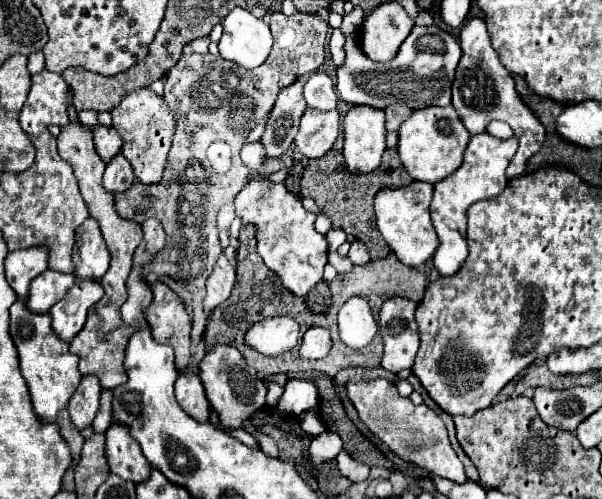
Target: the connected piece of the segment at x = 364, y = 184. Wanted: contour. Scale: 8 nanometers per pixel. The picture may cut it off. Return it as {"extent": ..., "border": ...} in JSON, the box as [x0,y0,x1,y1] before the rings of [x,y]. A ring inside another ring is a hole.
{"extent":[300,149,412,261],"border":[[[386,149],[382,157],[382,165],[366,175],[354,175],[344,169],[344,159],[338,151],[328,151],[318,159],[310,159],[304,173],[300,175],[300,195],[310,197],[316,201],[320,211],[332,221],[332,229],[342,229],[348,235],[354,235],[368,247],[370,261],[384,259],[390,253],[390,247],[384,243],[376,229],[376,217],[372,209],[374,195],[384,187],[404,187],[410,185],[412,177],[406,173],[404,165],[398,159],[396,149]],[[392,177],[392,181],[388,181]]]}

